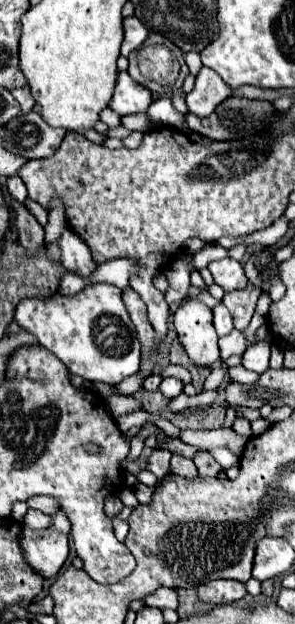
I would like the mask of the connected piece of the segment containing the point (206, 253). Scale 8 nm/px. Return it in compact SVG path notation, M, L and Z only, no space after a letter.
M208 243L202 251L198 251L194 255L194 265L196 265L196 269L204 269L206 265L210 265L212 261L222 259L222 257L226 257L226 249L220 247L218 243Z

